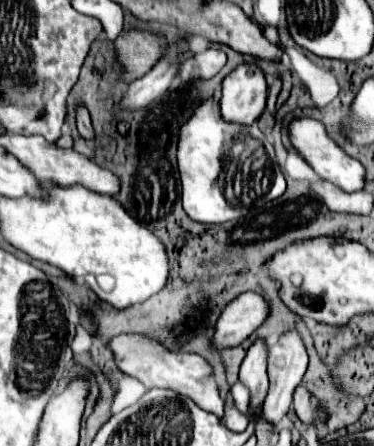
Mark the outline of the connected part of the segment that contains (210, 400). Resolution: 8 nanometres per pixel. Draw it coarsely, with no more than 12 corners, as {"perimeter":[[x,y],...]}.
{"perimeter":[[138,333],[108,339],[122,373],[222,417],[212,367]]}

